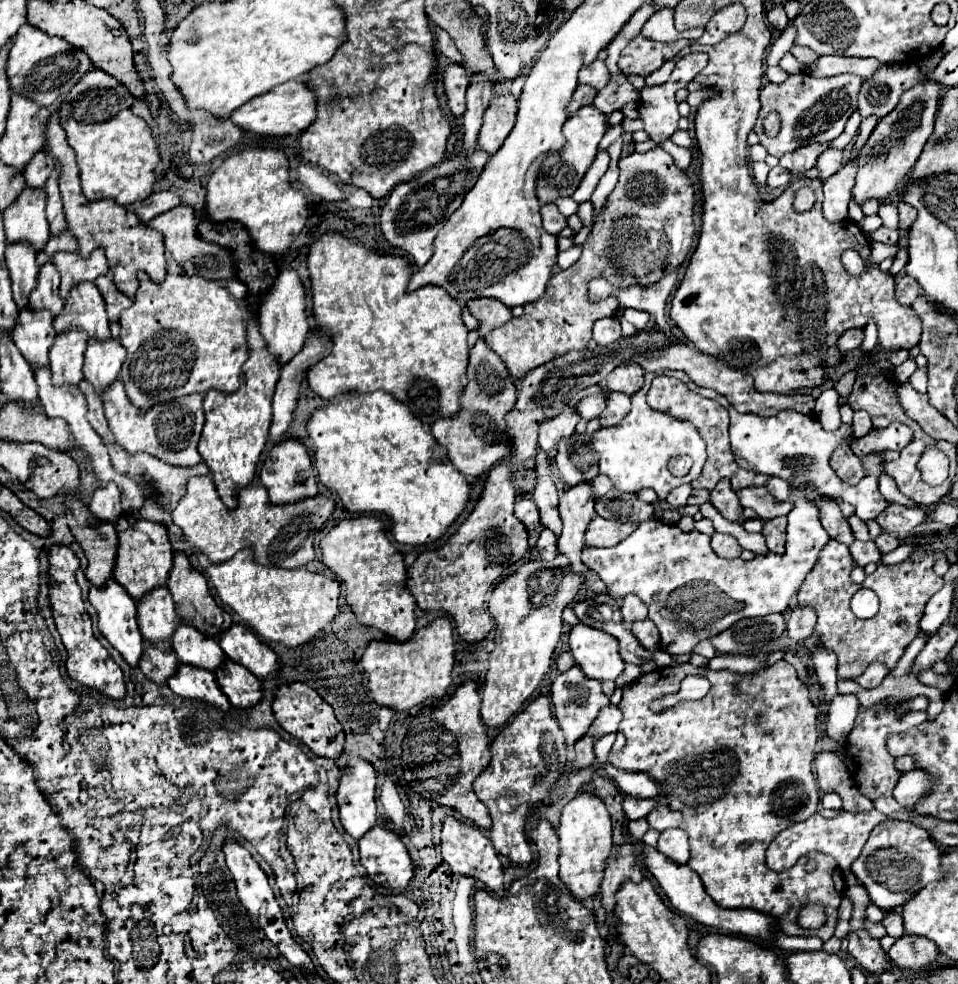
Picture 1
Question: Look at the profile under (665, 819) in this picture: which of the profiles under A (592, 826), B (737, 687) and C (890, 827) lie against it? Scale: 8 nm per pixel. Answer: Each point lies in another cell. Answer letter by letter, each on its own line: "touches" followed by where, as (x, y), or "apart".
A: apart
B: touches (674, 810)
C: apart

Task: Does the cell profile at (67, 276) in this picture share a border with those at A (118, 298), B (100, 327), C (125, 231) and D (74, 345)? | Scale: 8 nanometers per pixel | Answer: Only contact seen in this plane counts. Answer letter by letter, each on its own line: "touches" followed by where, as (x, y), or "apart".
A: touches (101, 275)
B: touches (77, 286)
C: touches (92, 251)
D: apart

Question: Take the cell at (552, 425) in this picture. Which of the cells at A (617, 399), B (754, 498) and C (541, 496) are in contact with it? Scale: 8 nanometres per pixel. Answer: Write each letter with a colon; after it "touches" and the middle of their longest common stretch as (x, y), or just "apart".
A: apart
B: apart
C: touches (544, 450)

